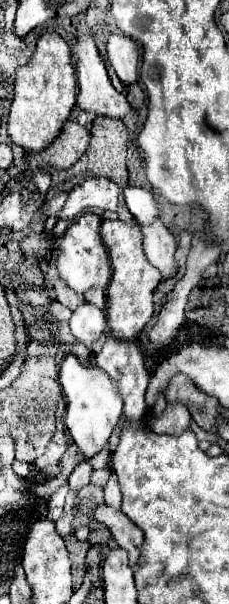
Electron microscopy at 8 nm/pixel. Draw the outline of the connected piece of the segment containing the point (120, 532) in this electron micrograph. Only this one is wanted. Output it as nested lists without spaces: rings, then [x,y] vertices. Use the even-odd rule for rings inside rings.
[[[106,504],[92,508],[90,516],[94,516],[98,522],[106,524],[106,528],[112,532],[114,540],[118,542],[118,546],[130,554],[130,566],[136,568],[136,562],[140,556],[140,546],[144,540],[142,530],[136,528],[136,532],[134,532],[134,522],[130,518],[126,518],[126,514],[114,510]]]

